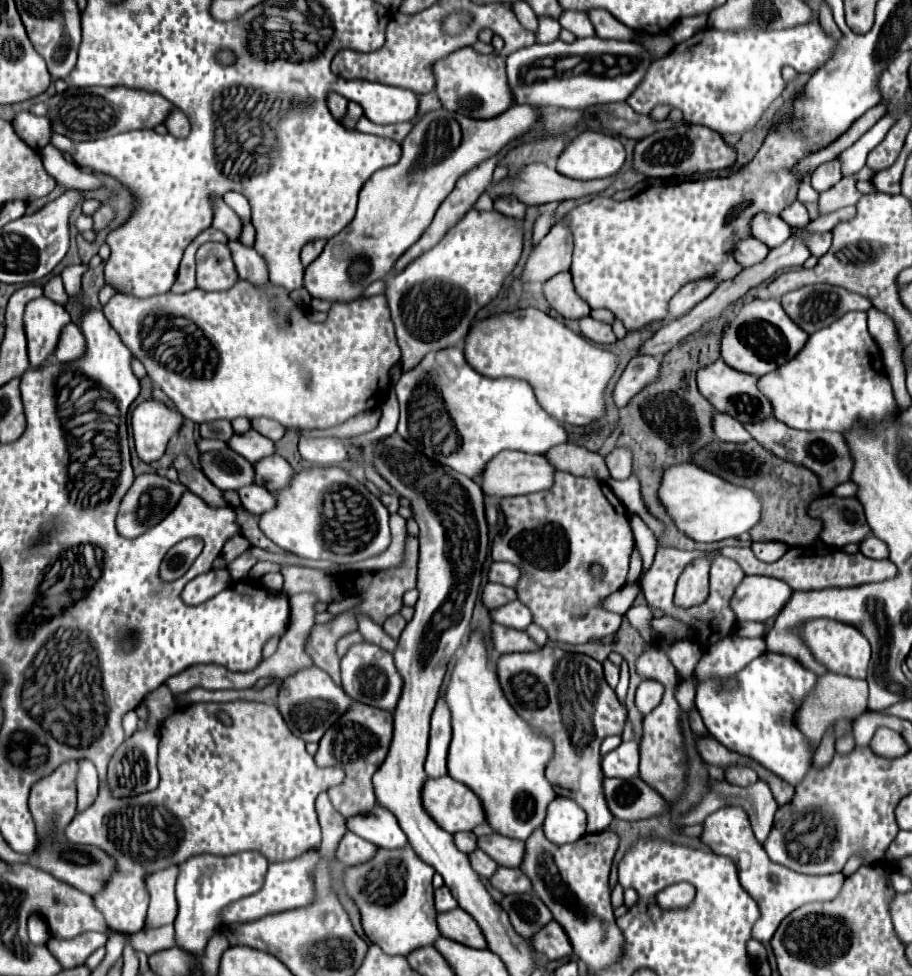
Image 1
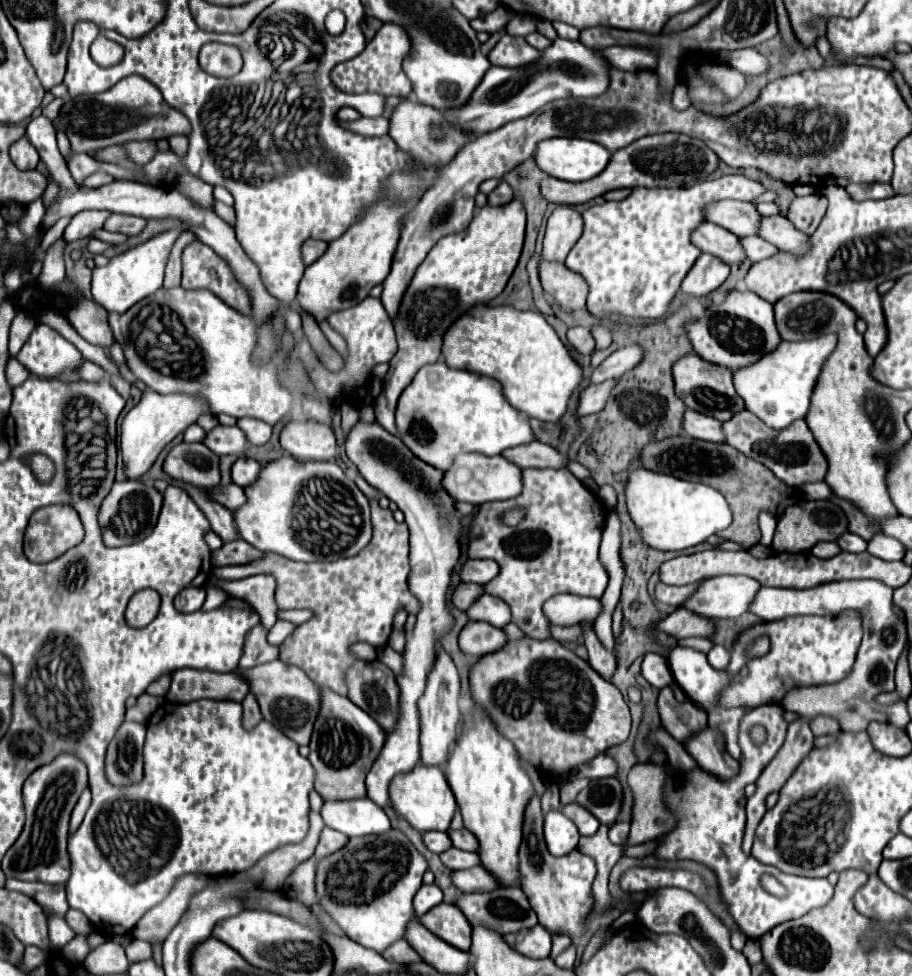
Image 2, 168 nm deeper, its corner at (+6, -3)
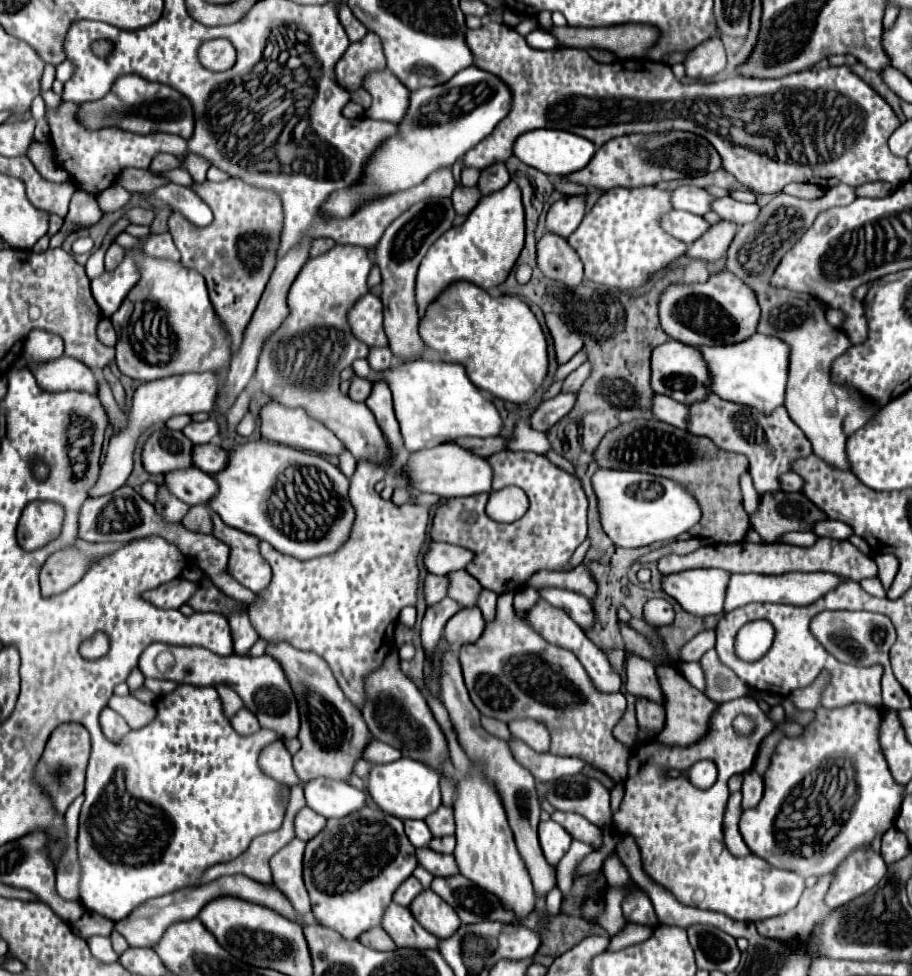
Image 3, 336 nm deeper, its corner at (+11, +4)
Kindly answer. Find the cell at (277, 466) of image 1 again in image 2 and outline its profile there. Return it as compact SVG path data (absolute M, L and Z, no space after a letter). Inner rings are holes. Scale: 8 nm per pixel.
M238 458L232 466L232 480L234 480L234 484L248 488L260 478L260 472L262 472L260 462L256 462L252 458Z

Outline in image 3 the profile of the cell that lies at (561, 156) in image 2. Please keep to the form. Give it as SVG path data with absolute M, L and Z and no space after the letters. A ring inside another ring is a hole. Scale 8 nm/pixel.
M533 129L531 133L523 133L513 143L513 155L523 161L529 167L539 169L545 175L551 177L565 177L579 169L583 169L591 157L595 155L595 145L587 141L585 137L579 137L569 131L557 131L557 129Z

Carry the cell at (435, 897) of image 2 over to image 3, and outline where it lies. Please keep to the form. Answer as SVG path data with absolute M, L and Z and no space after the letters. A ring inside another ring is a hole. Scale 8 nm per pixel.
M411 875L411 877L405 879L405 881L399 885L399 889L393 893L393 901L399 903L399 905L403 905L403 907L407 907L407 905L415 899L415 895L421 893L421 891L423 891L421 883Z

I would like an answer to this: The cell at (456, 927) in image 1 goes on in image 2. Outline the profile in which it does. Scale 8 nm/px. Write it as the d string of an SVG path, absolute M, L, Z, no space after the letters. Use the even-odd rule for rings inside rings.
M438 904L438 908L432 908L424 916L420 916L420 922L424 922L424 926L432 934L436 934L444 942L452 944L454 948L470 950L472 928L470 928L466 916L462 914L462 910L458 910L458 906Z

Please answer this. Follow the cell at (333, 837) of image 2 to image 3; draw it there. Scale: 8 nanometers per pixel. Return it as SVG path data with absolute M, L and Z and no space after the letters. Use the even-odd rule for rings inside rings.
M303 807L295 815L295 835L303 841L309 841L309 837L315 837L323 827L325 827L325 817L321 817L309 807Z

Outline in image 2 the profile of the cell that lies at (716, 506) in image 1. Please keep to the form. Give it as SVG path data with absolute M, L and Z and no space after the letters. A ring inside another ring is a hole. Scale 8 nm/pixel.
M646 468L630 474L626 498L630 516L638 524L644 540L658 550L692 548L732 524L732 508L718 490L700 482L680 480L676 476L652 472Z

